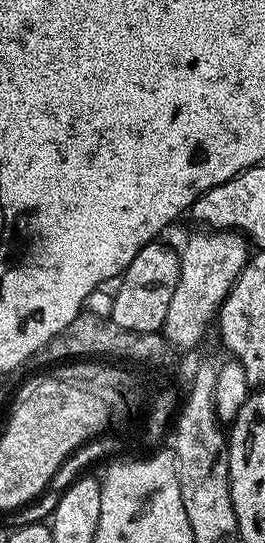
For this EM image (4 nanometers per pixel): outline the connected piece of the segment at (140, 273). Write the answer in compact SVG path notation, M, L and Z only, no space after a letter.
M161 243L143 246L143 250L135 254L133 261L119 277L117 293L113 296L111 319L125 330L161 332L164 329L175 286L179 286L181 258L176 251L172 252L167 245Z

